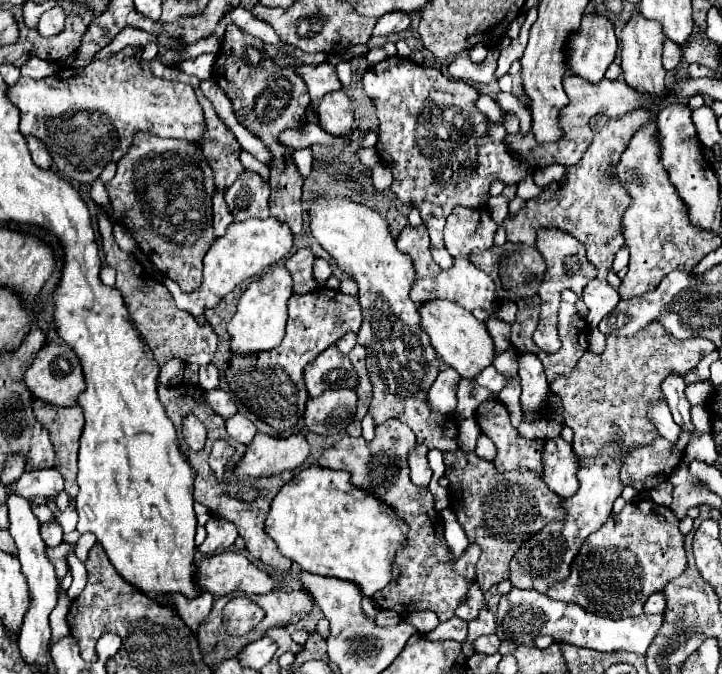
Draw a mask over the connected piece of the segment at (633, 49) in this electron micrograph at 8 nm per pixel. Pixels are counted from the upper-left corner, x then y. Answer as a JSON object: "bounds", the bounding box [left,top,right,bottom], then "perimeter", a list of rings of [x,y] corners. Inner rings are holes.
{"bounds":[621,14,665,102],"perimeter":[[[633,14],[621,32],[623,78],[631,88],[637,88],[637,92],[647,92],[653,98],[653,102],[659,102],[665,92],[665,68],[661,64],[663,40],[665,40],[665,36],[663,36],[661,24],[657,24],[653,20],[645,20],[645,18],[641,18],[641,14]]]}

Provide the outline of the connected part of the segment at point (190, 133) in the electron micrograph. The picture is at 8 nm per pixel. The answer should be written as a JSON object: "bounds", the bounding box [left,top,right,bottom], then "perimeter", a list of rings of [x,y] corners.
{"bounds":[9,46,205,184],"perimeter":[[[127,46],[79,70],[75,68],[57,70],[55,74],[43,80],[21,76],[19,82],[9,88],[9,100],[21,110],[23,136],[35,136],[47,144],[57,166],[57,172],[63,178],[87,184],[95,182],[101,176],[105,164],[119,162],[121,156],[125,156],[127,148],[133,144],[133,136],[143,130],[161,138],[181,138],[189,142],[197,142],[205,134],[203,110],[195,98],[193,88],[189,84],[153,76],[149,70],[149,62],[143,60],[141,54],[143,54],[141,46]]]}

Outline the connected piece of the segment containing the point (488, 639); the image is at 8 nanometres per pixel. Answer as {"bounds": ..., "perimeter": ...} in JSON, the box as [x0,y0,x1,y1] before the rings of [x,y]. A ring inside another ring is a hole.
{"bounds":[473,634,499,654],"perimeter":[[[495,634],[491,636],[479,636],[475,642],[473,642],[473,650],[475,652],[485,652],[485,654],[495,654],[499,648],[499,638]]]}

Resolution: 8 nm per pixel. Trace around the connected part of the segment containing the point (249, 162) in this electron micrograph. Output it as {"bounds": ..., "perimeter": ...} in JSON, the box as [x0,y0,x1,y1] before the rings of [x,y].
{"bounds":[240,149,270,183],"perimeter":[[[241,149],[240,160],[247,170],[257,172],[267,183],[269,183],[270,171],[268,166],[259,162],[252,154],[243,149]]]}

